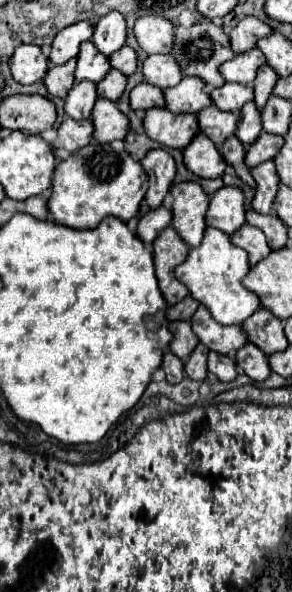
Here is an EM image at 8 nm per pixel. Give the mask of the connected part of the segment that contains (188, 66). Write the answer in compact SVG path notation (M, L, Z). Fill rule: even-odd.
M204 20L204 22L198 22L198 24L190 26L190 28L184 28L184 26L178 26L176 28L172 56L180 64L184 76L196 76L204 84L208 84L212 88L220 88L224 84L224 78L220 76L218 68L220 68L222 62L232 60L234 58L234 52L230 48L228 36L222 32L222 28L220 26L214 26L210 20Z

